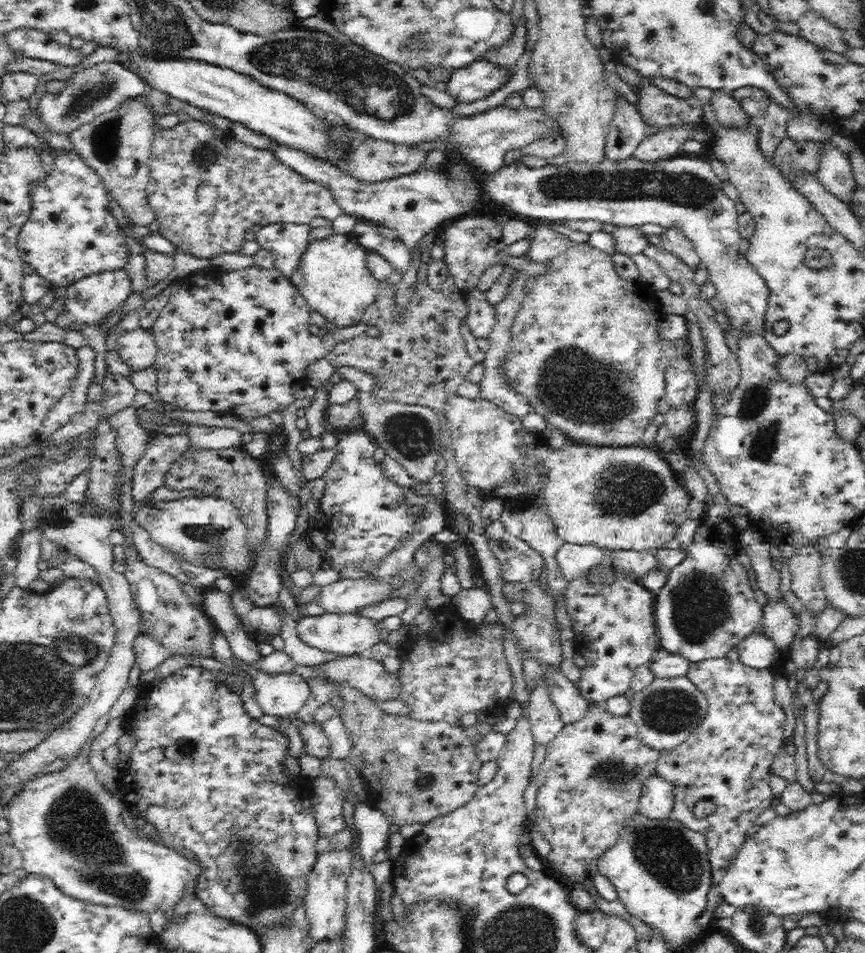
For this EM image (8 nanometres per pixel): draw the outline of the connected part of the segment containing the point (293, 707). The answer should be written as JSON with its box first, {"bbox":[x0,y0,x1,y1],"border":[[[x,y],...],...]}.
{"bbox":[254,672,309,718],"border":[[[291,672],[254,673],[255,698],[266,715],[289,718],[308,702],[309,684],[302,676]]]}

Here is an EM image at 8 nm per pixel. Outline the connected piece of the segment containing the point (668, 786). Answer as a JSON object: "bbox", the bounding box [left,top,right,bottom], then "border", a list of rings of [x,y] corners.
{"bbox":[639,775,676,820],"border":[[[654,775],[648,779],[639,802],[639,812],[650,820],[671,818],[676,798],[676,787],[668,780]]]}

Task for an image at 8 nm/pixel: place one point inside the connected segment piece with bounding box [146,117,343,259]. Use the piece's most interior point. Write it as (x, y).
(207, 189)

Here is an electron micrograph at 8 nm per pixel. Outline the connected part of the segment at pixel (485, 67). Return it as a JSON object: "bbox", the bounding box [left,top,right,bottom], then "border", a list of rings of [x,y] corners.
{"bbox":[446,58,516,103],"border":[[[483,58],[466,67],[455,69],[446,91],[458,103],[484,99],[510,81],[516,66],[503,66],[493,58]]]}

